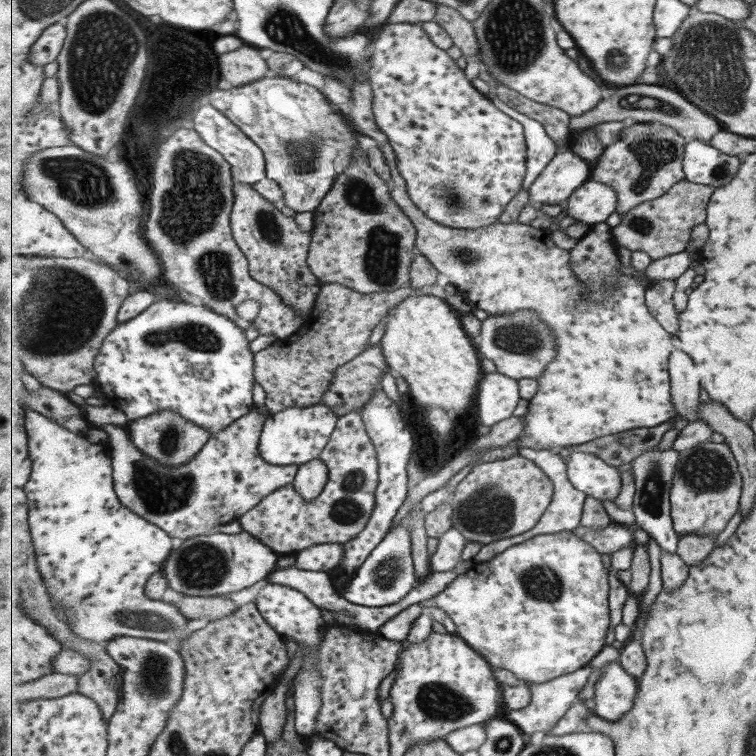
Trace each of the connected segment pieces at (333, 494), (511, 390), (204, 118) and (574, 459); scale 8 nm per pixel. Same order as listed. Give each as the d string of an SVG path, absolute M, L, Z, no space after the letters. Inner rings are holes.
M360 410L351 411L339 418L332 439L319 457L328 464L330 473L329 482L315 500L306 501L293 484L278 488L240 518L243 530L264 541L269 548L281 555L297 554L318 544L345 544L359 536L376 510L376 490L380 486L380 460Z
M497 371L484 375L475 401L479 423L492 427L513 416L522 399L515 379Z
M205 102L195 111L192 123L193 128L200 132L203 140L217 149L232 164L232 176L235 181L254 186L266 177L267 160L264 150L241 130L240 125L237 125L220 109L215 108L210 102Z
M571 452L565 458L568 473L575 488L599 500L615 500L621 494L623 478L618 467L607 464L593 453Z

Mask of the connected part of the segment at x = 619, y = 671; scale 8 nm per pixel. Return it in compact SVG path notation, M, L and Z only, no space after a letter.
M618 662L603 668L595 685L593 712L607 720L622 720L635 706L640 684Z

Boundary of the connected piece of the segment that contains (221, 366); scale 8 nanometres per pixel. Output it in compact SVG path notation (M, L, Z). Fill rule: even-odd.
M157 302L152 304L145 312L139 316L120 323L107 339L104 340L100 348L100 354L97 355L95 368L97 371L97 388L108 398L109 404L123 409L130 418L131 422L145 418L147 415L155 414L159 411L169 409L182 414L184 418L192 420L196 425L209 429L210 436L224 431L231 427L236 420L242 416L248 415L254 407L257 406L253 396L253 387L255 387L255 353L251 350L251 341L245 336L245 329L239 328L233 320L227 316L221 316L217 312L210 310L205 304L191 305L181 302Z

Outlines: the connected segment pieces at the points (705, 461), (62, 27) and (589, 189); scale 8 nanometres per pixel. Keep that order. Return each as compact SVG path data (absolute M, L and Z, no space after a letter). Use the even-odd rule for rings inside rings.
M709 440L682 450L670 494L675 531L679 536L721 534L733 516L740 512L743 490L744 477L727 442L713 443Z
M64 21L48 26L34 44L32 61L40 66L57 61L67 39L68 28Z
M590 179L568 200L567 215L594 226L606 220L618 207L618 194L610 184Z

